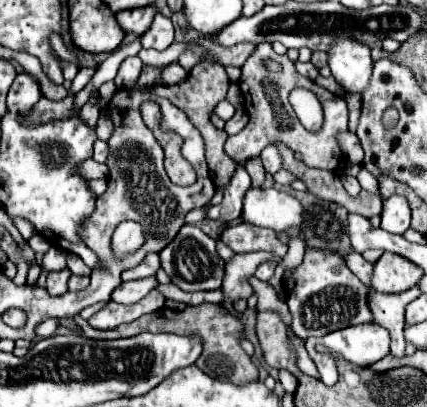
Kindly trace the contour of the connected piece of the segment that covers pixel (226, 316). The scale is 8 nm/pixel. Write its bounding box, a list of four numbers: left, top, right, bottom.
[75,303,259,385]

